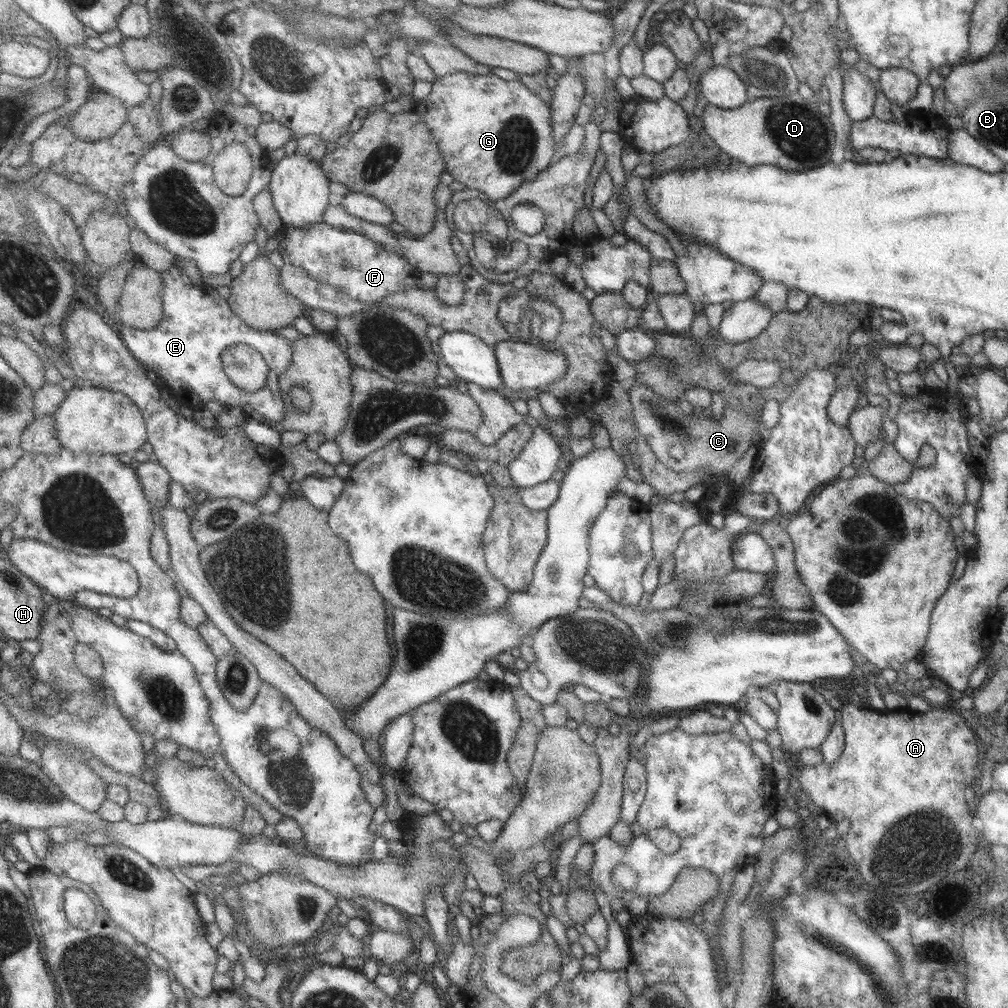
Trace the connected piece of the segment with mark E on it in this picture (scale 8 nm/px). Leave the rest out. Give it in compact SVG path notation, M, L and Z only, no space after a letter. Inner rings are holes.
M174 266L167 272L162 272L164 278L164 320L159 326L151 330L141 330L123 324L121 327L122 339L129 347L129 350L147 366L151 366L160 378L160 382L166 384L171 395L179 402L189 404L194 408L204 408L207 402L218 401L225 409L232 407L241 407L245 409L247 406L252 407L259 412L267 421L281 422L285 418L285 412L288 407L285 404L280 389L280 374L287 372L288 368L294 361L294 341L282 338L277 333L271 331L257 330L244 321L240 315L233 312L229 305L228 298L223 298L215 288L211 288L201 283L199 286L193 284L193 280L185 274L182 268ZM245 343L254 346L259 354L266 359L267 365L270 367L268 374L268 383L257 390L257 392L247 393L243 389L232 383L232 379L225 372L223 354L228 346Z

